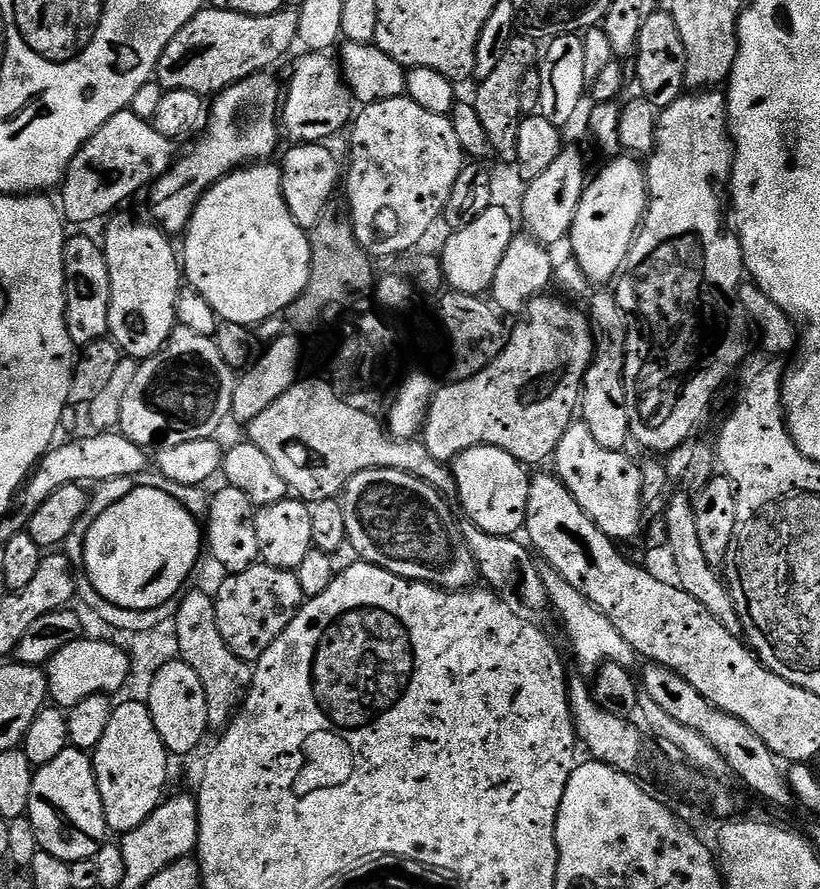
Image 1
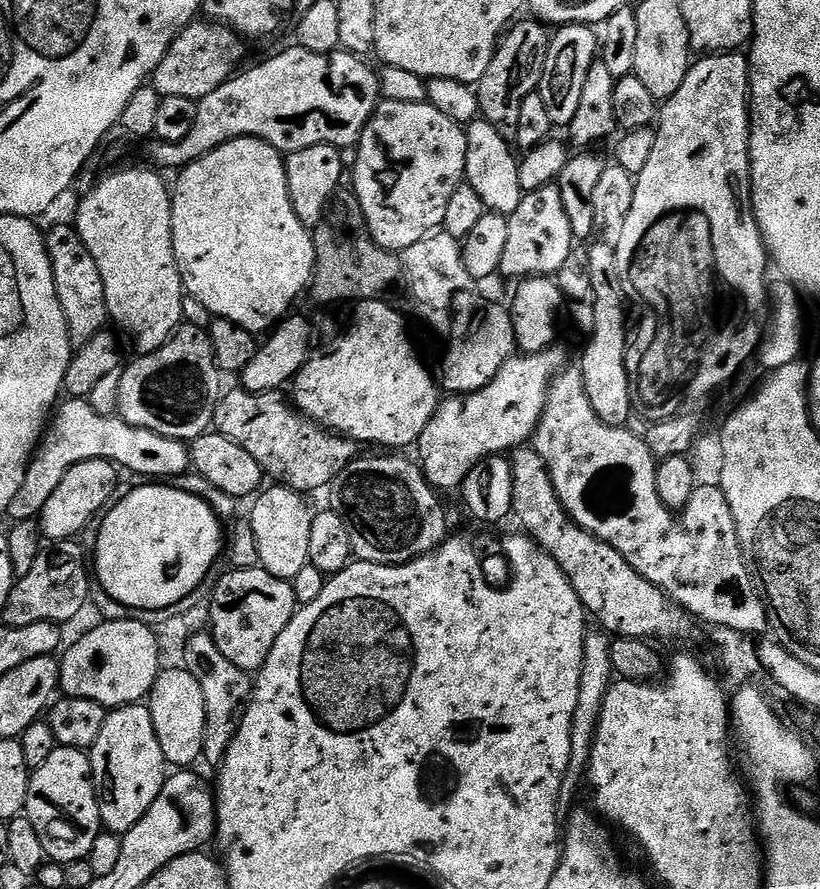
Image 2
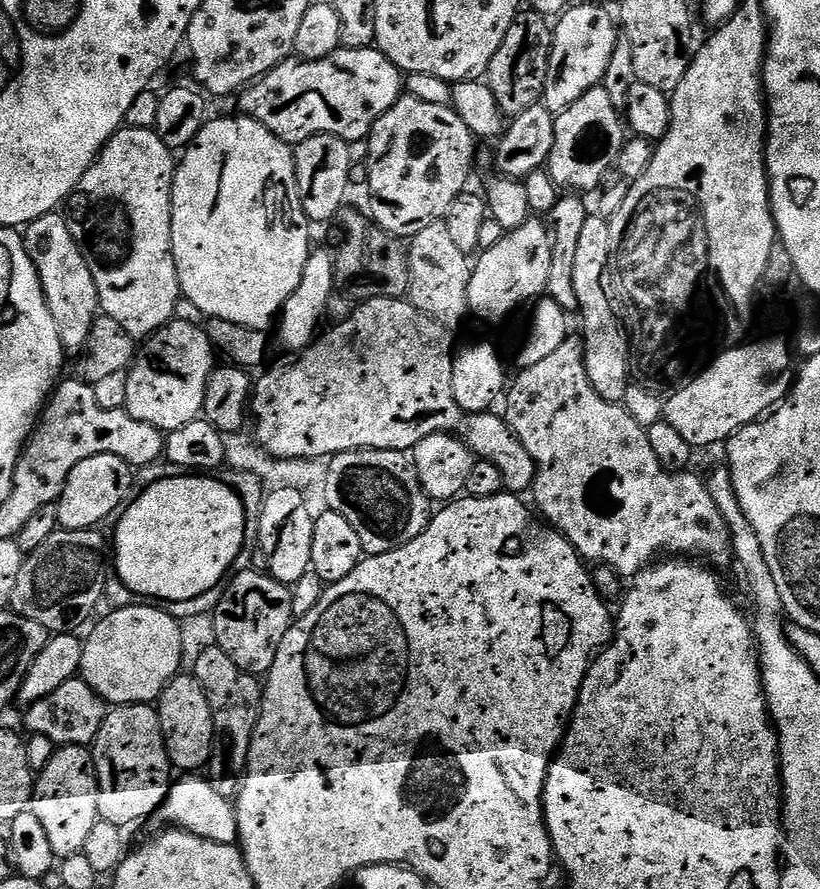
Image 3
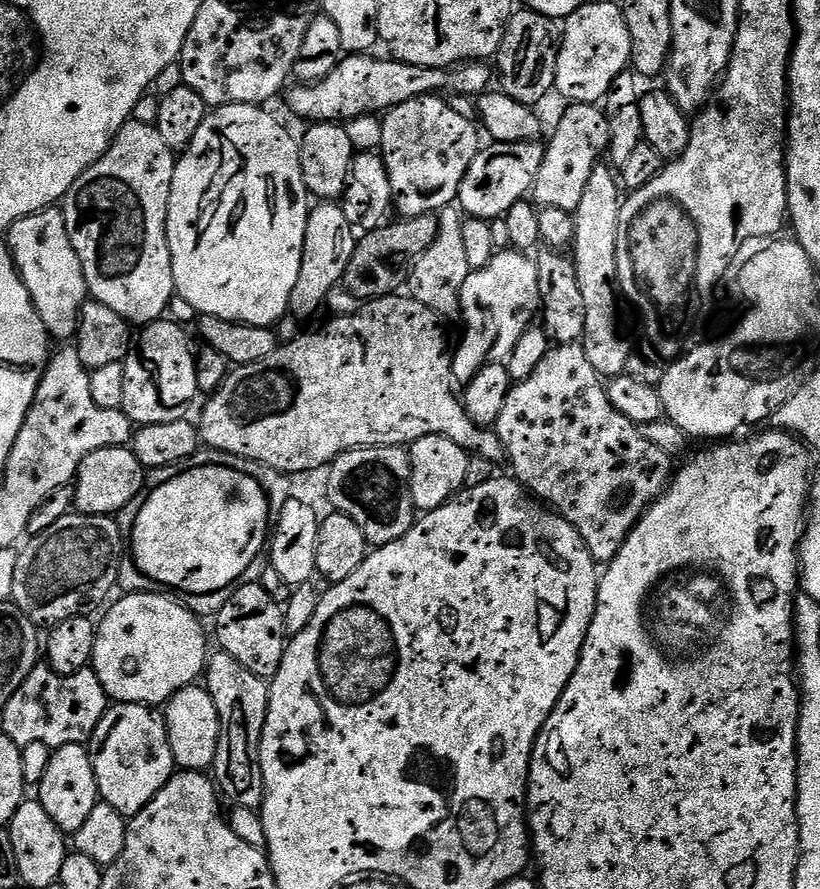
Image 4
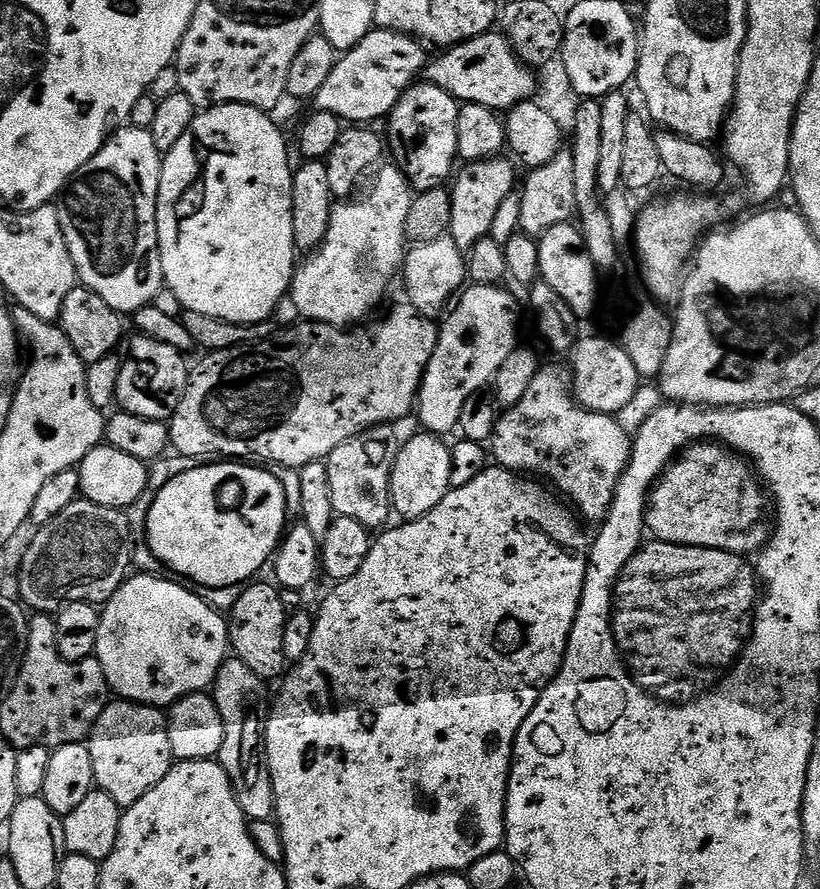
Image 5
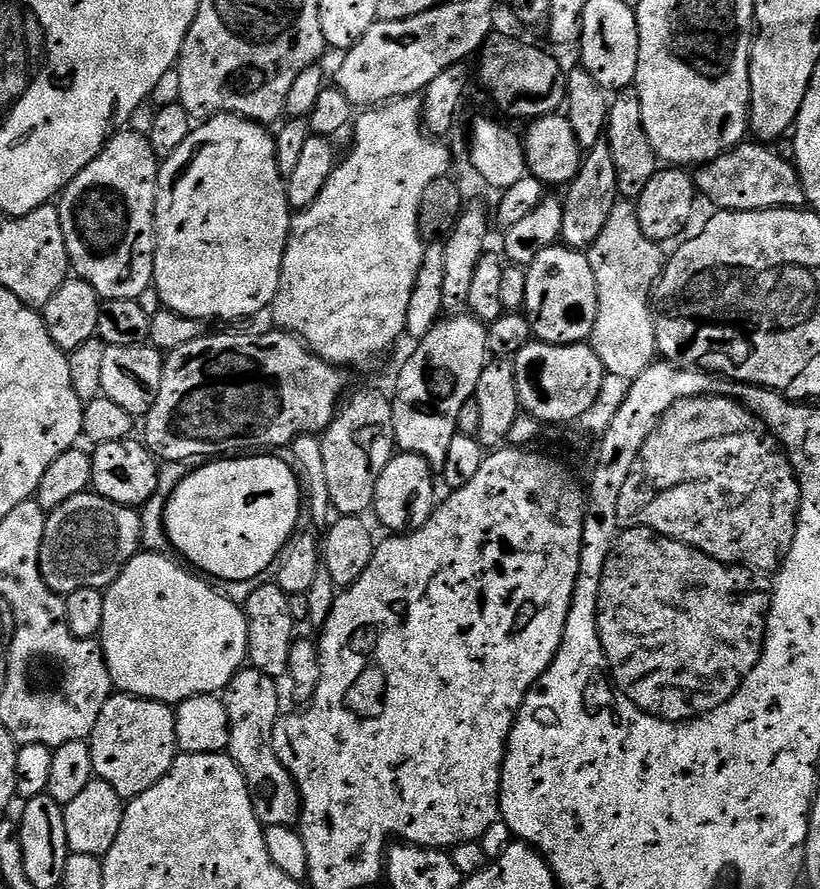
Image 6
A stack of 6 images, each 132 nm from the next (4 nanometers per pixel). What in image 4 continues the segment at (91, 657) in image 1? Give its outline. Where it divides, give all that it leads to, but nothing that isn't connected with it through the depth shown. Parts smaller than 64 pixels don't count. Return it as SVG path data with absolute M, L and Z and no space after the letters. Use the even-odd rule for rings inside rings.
M153 590L148 592L133 592L131 594L124 594L120 597L121 600L105 614L101 620L98 620L96 624L96 641L94 642L94 654L92 655L91 669L98 674L98 678L102 682L102 686L106 691L108 691L109 697L113 701L122 704L147 704L149 706L163 706L168 703L170 697L172 697L175 692L187 688L189 686L195 685L196 680L205 675L206 665L208 663L208 658L210 655L210 647L208 648L208 640L210 644L210 636L204 633L204 628L200 625L200 620L191 612L188 608L183 608L176 600L171 600L168 596L159 596L159 591Z

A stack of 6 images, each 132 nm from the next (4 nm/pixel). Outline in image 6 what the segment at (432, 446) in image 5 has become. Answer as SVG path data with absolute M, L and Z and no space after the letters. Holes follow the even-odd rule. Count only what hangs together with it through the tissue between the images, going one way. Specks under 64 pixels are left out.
M397 451L392 460L386 462L386 470L378 474L378 482L374 486L371 511L376 512L377 518L389 528L389 533L407 534L423 526L432 517L438 503L438 480L432 475L432 464L413 452Z

